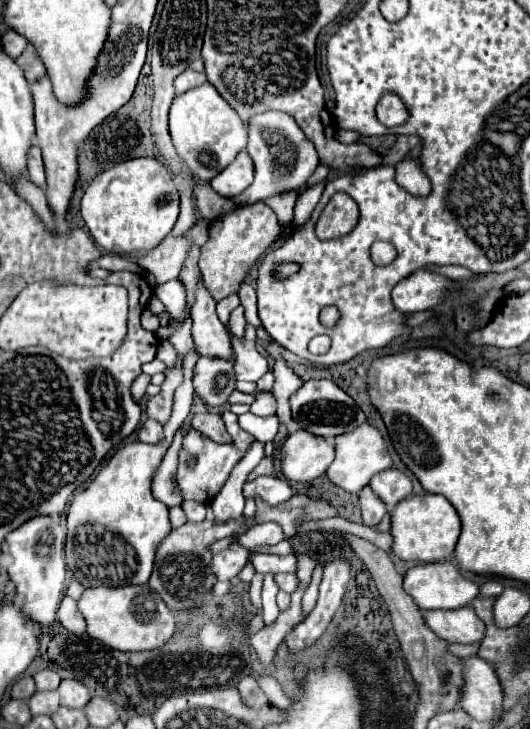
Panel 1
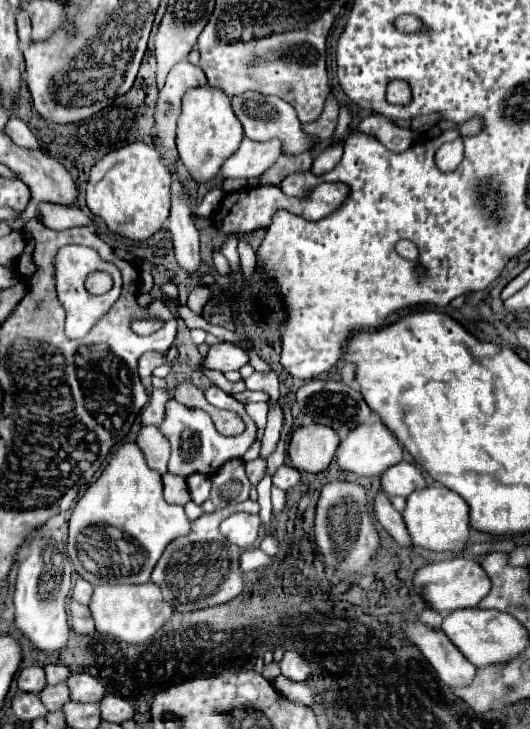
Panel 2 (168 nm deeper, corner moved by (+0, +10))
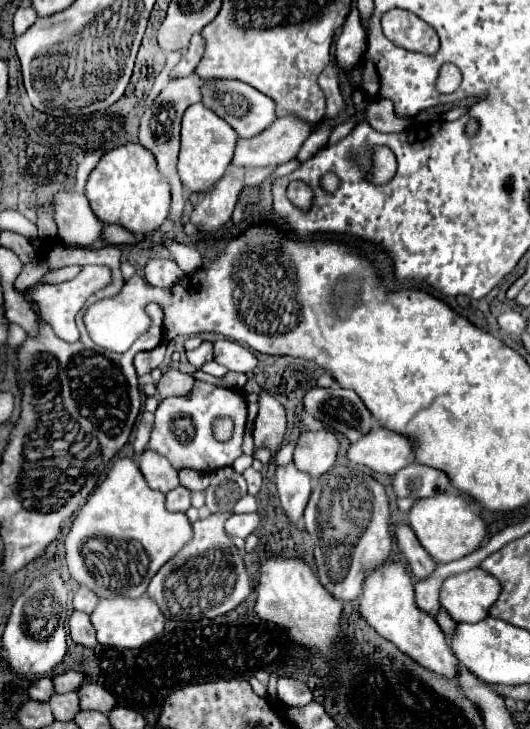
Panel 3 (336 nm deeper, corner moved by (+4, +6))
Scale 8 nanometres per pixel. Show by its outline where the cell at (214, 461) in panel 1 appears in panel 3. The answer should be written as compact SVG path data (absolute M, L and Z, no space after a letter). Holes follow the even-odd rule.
M196 380L190 396L170 396L160 400L156 410L156 422L150 438L150 450L166 456L176 470L192 468L198 472L214 472L232 462L242 454L242 436L246 426L246 398L240 390L222 388ZM230 418L234 422L234 432L228 442L218 442L214 438L214 420Z

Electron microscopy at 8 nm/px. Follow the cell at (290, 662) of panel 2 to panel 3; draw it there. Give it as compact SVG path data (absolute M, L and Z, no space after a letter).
M278 678L278 700L286 708L306 706L312 702L312 692L304 682L298 682L294 678Z

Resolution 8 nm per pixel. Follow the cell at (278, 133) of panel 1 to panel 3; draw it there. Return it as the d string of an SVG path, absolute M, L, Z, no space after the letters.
M208 80L202 84L200 92L202 92L202 104L212 112L216 112L222 120L226 120L240 138L250 138L260 134L276 120L274 100L242 80Z

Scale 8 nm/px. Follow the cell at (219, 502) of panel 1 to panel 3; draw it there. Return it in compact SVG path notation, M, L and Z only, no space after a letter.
M220 468L218 472L210 474L210 486L206 494L206 508L212 514L230 512L234 504L246 494L246 480L232 468Z

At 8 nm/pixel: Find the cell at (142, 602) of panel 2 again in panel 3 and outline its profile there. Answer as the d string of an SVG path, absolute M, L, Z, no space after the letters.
M148 596L142 598L116 598L116 600L100 600L96 610L90 614L90 622L98 632L98 642L104 646L116 648L138 648L150 642L164 630L164 616Z

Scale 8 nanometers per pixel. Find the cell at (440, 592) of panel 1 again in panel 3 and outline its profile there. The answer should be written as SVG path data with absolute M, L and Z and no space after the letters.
M472 568L444 580L440 604L456 622L480 622L498 596L500 582L482 568Z

